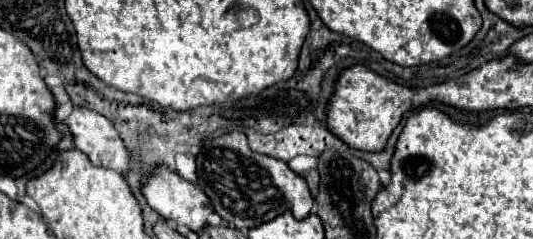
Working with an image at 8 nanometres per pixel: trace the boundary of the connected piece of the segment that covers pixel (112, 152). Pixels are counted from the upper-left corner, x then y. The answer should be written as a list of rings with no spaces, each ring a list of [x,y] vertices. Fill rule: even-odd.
[[[74,106],[70,116],[64,118],[64,124],[74,138],[74,146],[84,152],[94,166],[106,166],[116,172],[124,172],[130,166],[128,152],[116,128],[96,110]]]

